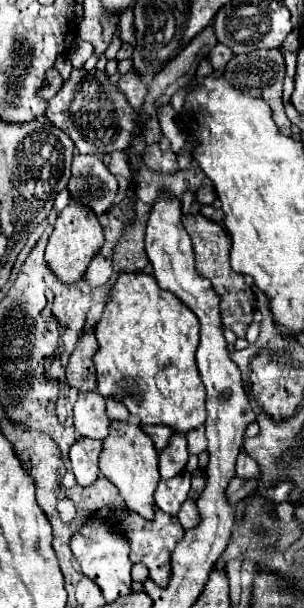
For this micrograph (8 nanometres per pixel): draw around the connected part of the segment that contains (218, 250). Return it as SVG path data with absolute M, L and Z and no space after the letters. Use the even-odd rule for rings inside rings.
M188 214L182 216L182 224L186 224L186 230L190 230L190 238L192 238L192 246L195 255L196 272L204 278L208 278L214 286L214 290L220 296L220 314L222 314L222 324L224 328L230 328L238 338L246 336L248 326L252 324L252 316L254 316L254 294L252 290L246 286L244 276L236 274L230 266L228 266L228 254L230 254L230 234L216 222L204 218L202 214Z

